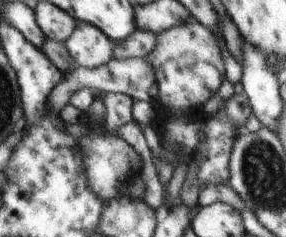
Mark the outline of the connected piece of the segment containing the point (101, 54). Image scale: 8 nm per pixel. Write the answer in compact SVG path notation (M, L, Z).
M78 21L65 48L77 66L92 69L102 67L113 59L113 44L92 24Z

